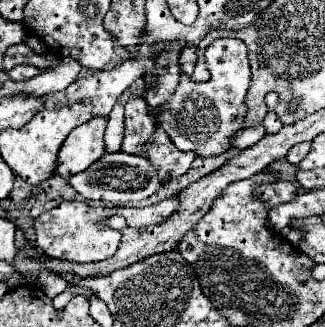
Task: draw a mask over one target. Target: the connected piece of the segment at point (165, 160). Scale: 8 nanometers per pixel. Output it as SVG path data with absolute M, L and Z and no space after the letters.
M157 125L157 133L155 133L155 143L151 143L151 147L147 147L147 149L149 151L145 151L143 155L147 155L151 159L151 163L155 163L155 167L159 167L159 171L163 171L163 175L167 175L167 181L187 173L195 159L193 153L179 151L167 139L165 131L159 125Z

